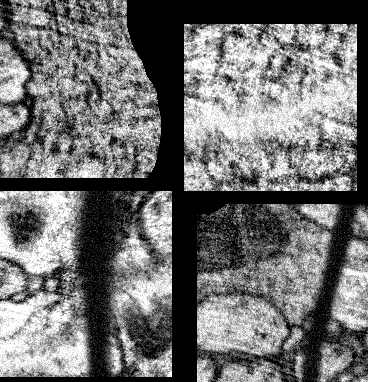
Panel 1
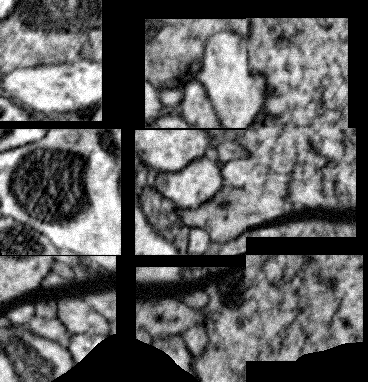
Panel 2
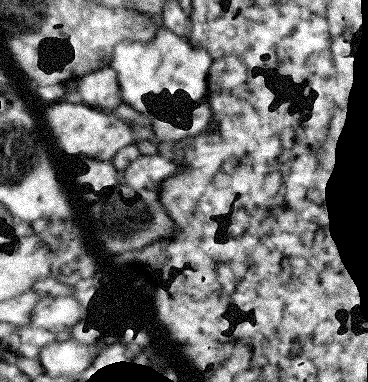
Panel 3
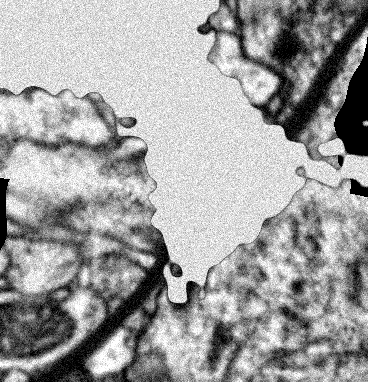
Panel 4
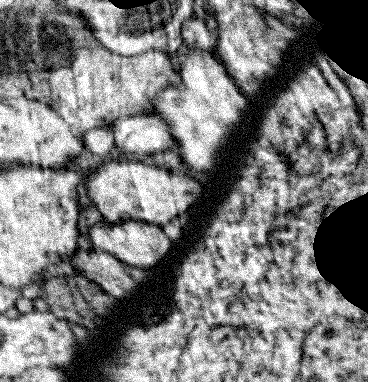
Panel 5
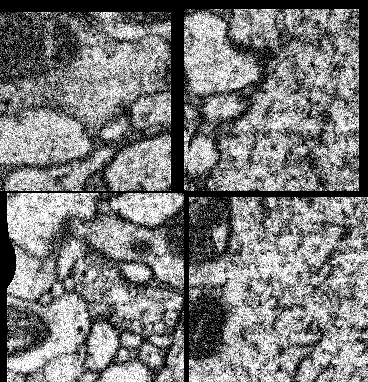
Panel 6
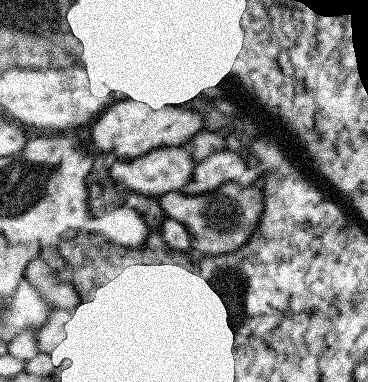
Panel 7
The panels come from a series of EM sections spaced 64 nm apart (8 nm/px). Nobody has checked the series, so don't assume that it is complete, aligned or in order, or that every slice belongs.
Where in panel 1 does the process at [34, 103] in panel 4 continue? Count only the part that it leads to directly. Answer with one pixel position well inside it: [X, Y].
[243, 324]

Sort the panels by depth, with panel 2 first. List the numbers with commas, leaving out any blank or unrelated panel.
2, 7, 3, 1, 5, 6, 4

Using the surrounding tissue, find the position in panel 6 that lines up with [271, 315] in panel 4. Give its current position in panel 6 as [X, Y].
[281, 312]

